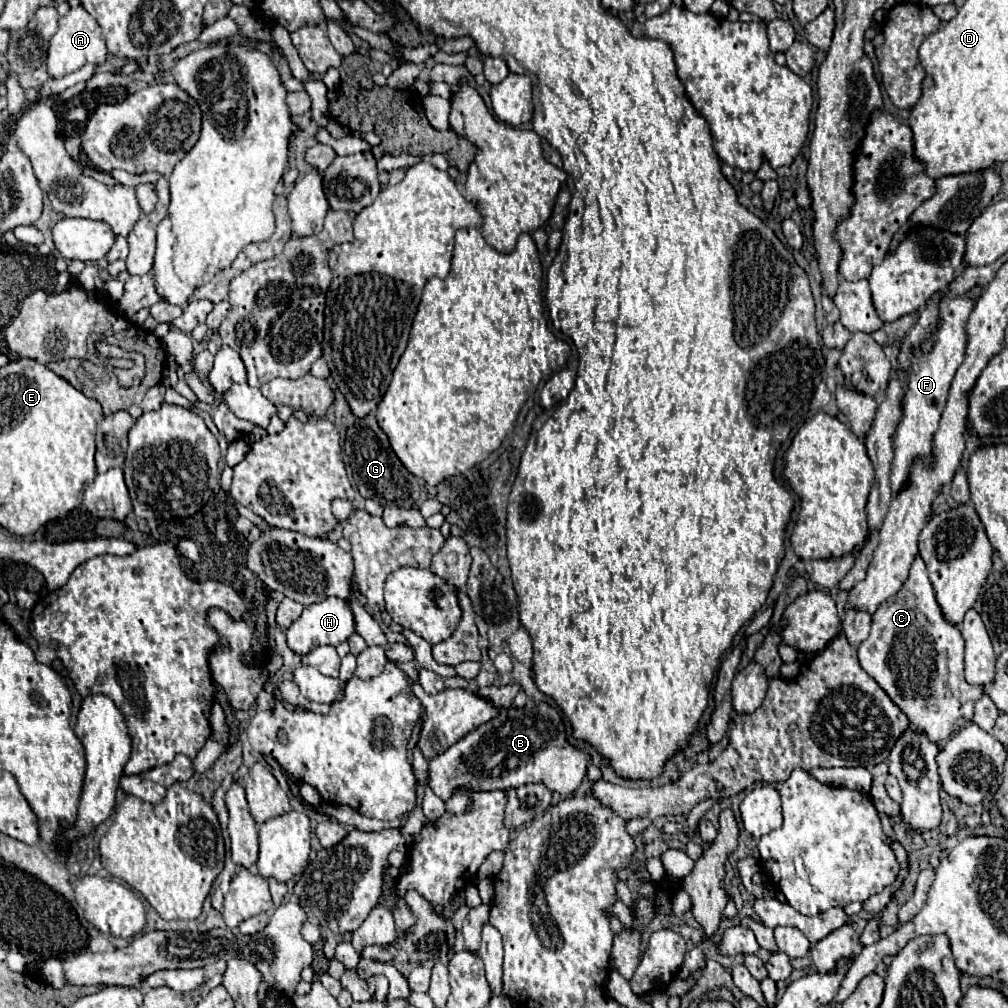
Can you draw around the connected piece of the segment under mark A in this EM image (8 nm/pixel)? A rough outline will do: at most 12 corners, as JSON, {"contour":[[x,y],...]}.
{"contour":[[82,6],[58,22],[48,46],[52,78],[106,60],[100,24]]}

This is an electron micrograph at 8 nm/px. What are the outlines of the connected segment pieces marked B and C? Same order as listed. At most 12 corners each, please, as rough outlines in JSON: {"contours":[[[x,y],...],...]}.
{"contours":[[[546,702],[496,718],[430,760],[442,800],[458,788],[542,782],[562,796],[592,756]],[[920,556],[860,666],[932,742],[970,722],[962,634]]]}

